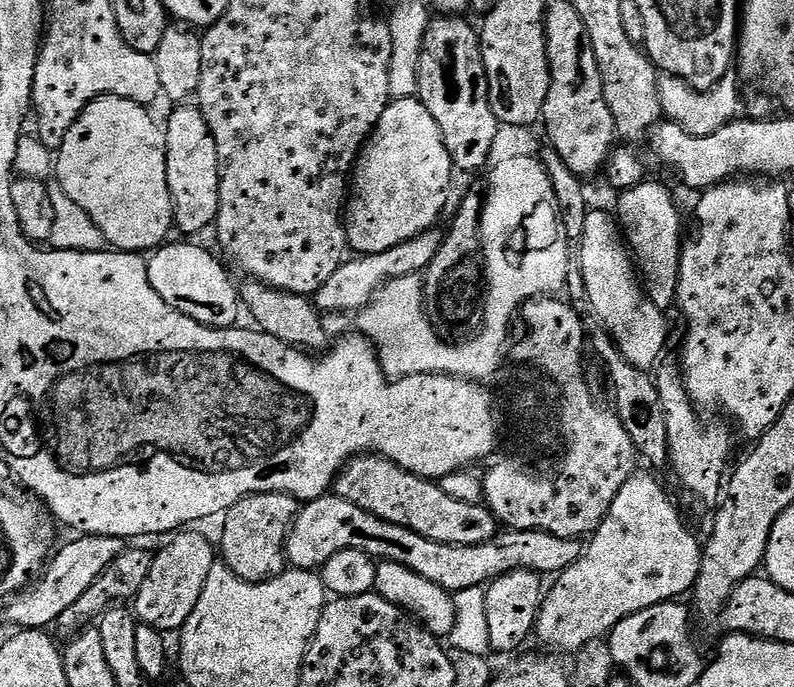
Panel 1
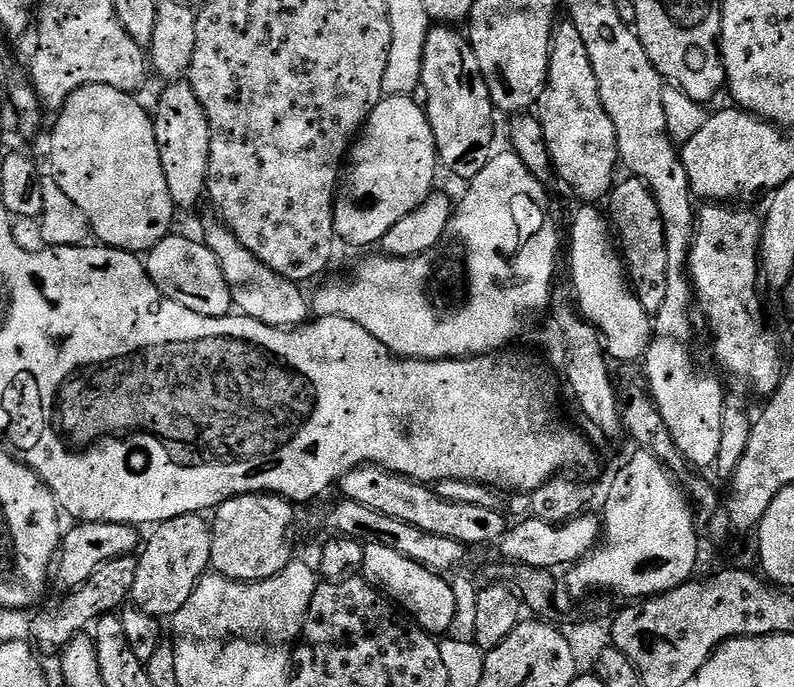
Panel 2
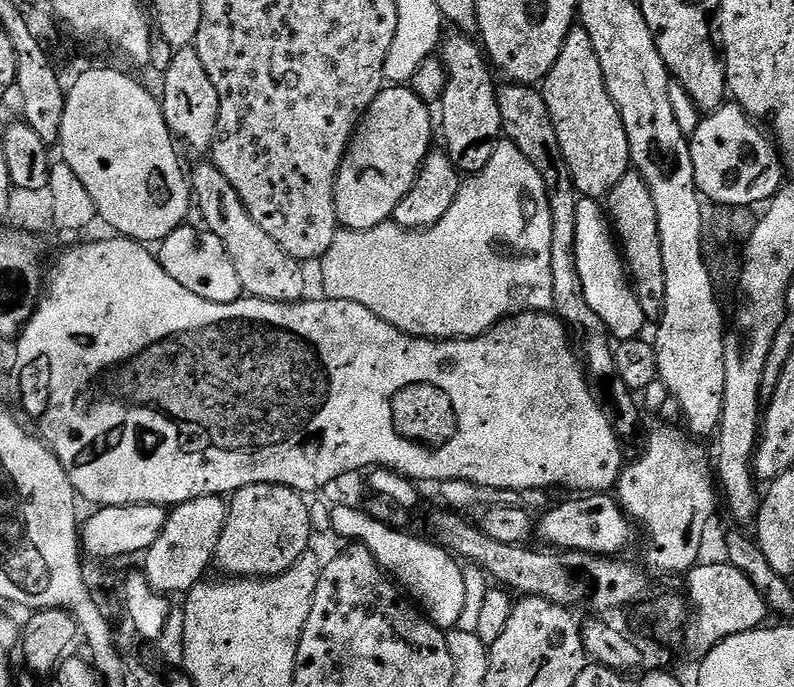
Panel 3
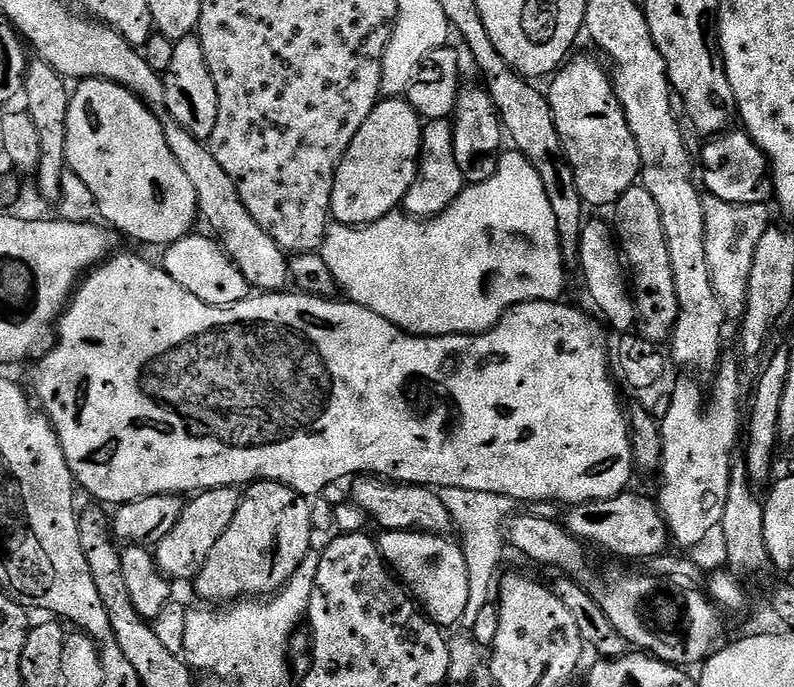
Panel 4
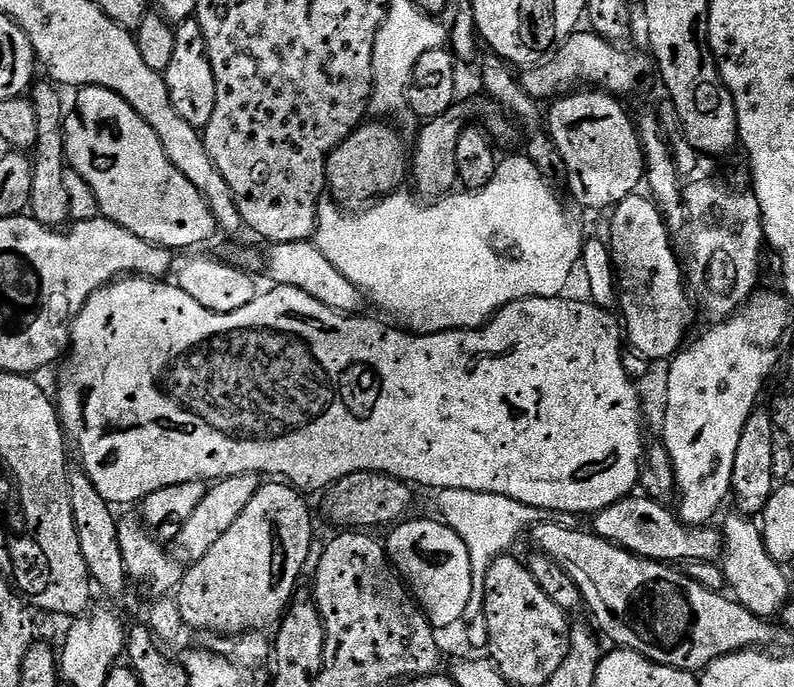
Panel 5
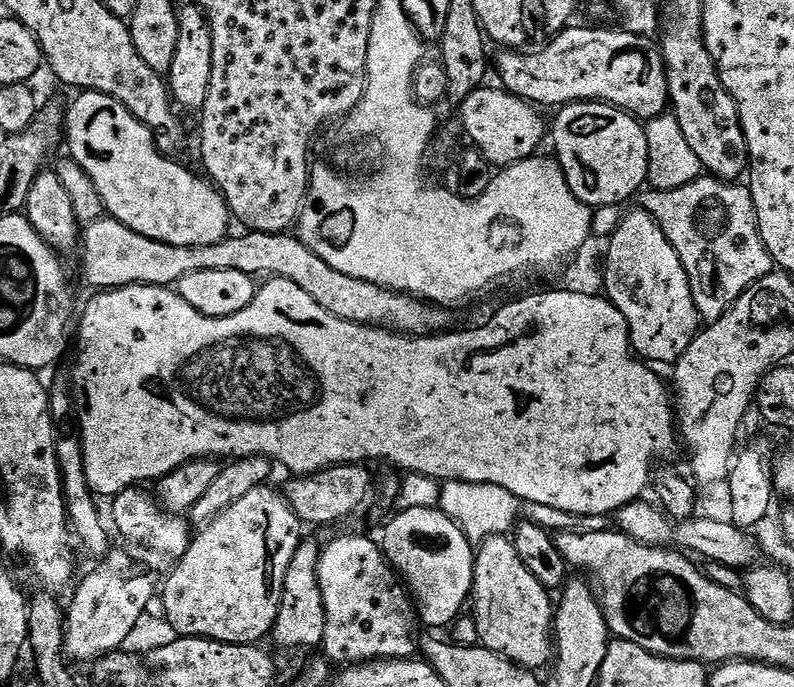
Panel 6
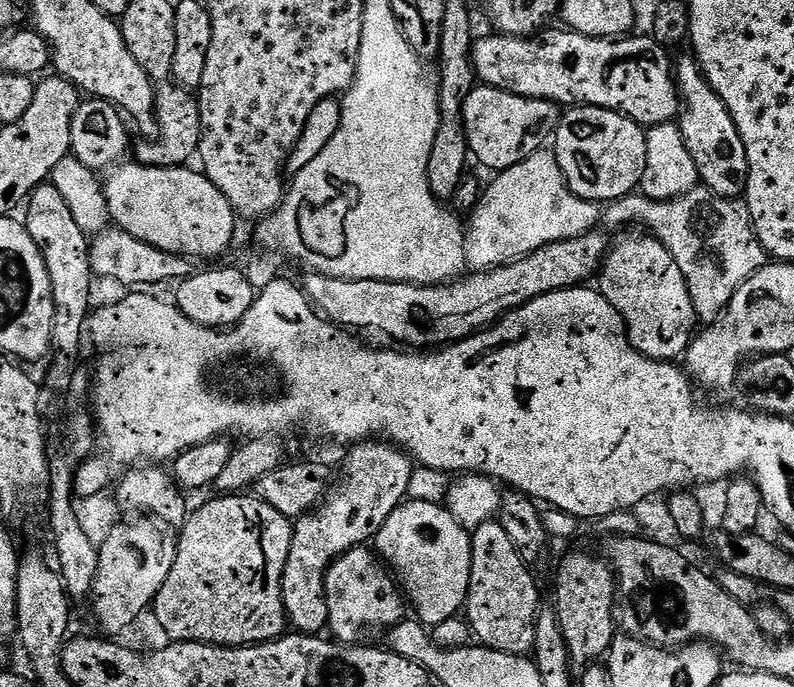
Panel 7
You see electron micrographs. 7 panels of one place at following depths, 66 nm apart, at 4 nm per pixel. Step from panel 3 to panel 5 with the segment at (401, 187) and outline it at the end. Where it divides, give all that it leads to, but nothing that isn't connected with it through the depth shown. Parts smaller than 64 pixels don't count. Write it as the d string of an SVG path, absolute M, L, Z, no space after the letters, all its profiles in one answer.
M365 122L332 149L326 162L326 188L331 199L345 210L360 210L397 191L410 168L404 140L388 122Z

